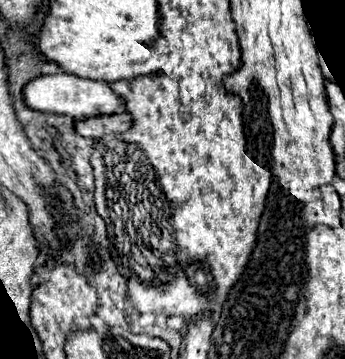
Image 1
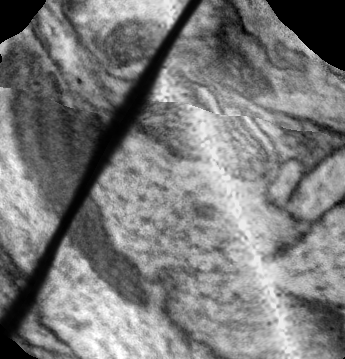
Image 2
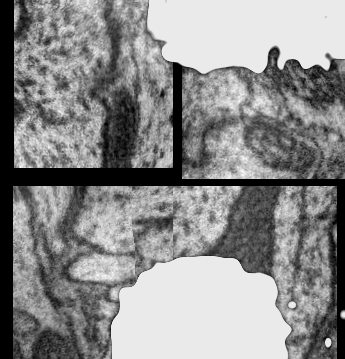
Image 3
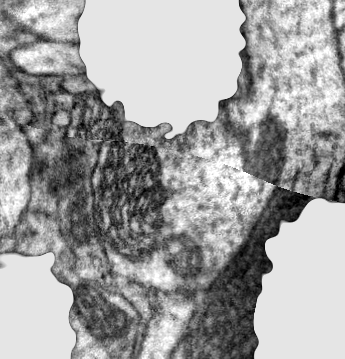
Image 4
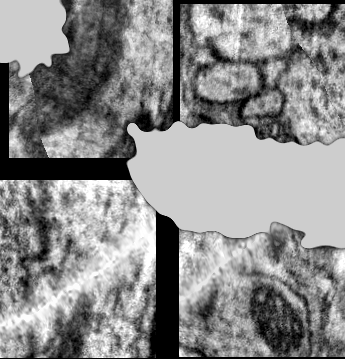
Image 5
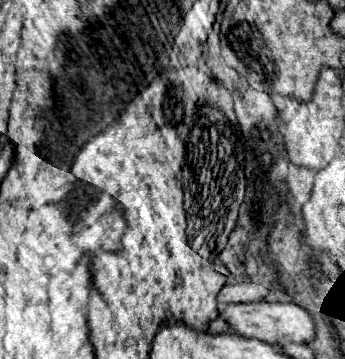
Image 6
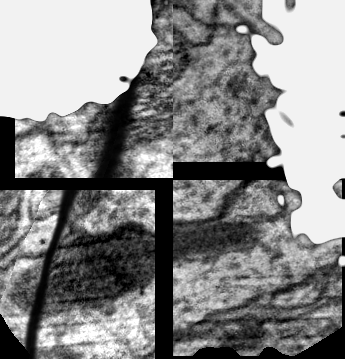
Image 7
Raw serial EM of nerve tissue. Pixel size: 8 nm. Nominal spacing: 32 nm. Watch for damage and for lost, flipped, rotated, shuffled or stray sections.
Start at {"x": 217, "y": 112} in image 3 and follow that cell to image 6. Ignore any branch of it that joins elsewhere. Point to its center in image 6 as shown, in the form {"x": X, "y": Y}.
{"x": 312, "y": 131}

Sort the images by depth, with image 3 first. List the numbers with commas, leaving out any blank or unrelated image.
3, 2, 1, 4, 6, 7, 5

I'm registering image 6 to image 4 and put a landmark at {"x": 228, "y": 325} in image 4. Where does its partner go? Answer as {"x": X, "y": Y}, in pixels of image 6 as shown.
{"x": 153, "y": 23}

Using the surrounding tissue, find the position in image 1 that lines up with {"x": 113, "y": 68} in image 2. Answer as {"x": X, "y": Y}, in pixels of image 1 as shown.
{"x": 164, "y": 350}

